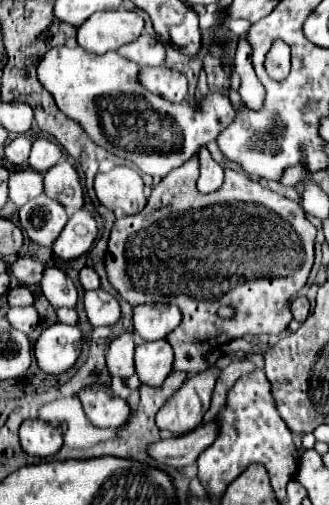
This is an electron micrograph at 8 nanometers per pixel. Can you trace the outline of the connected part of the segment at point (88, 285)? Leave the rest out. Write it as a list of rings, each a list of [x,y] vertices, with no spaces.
[[[83,267],[83,269],[79,271],[79,281],[81,281],[81,287],[83,287],[85,291],[99,287],[99,275],[95,273],[93,267]]]

